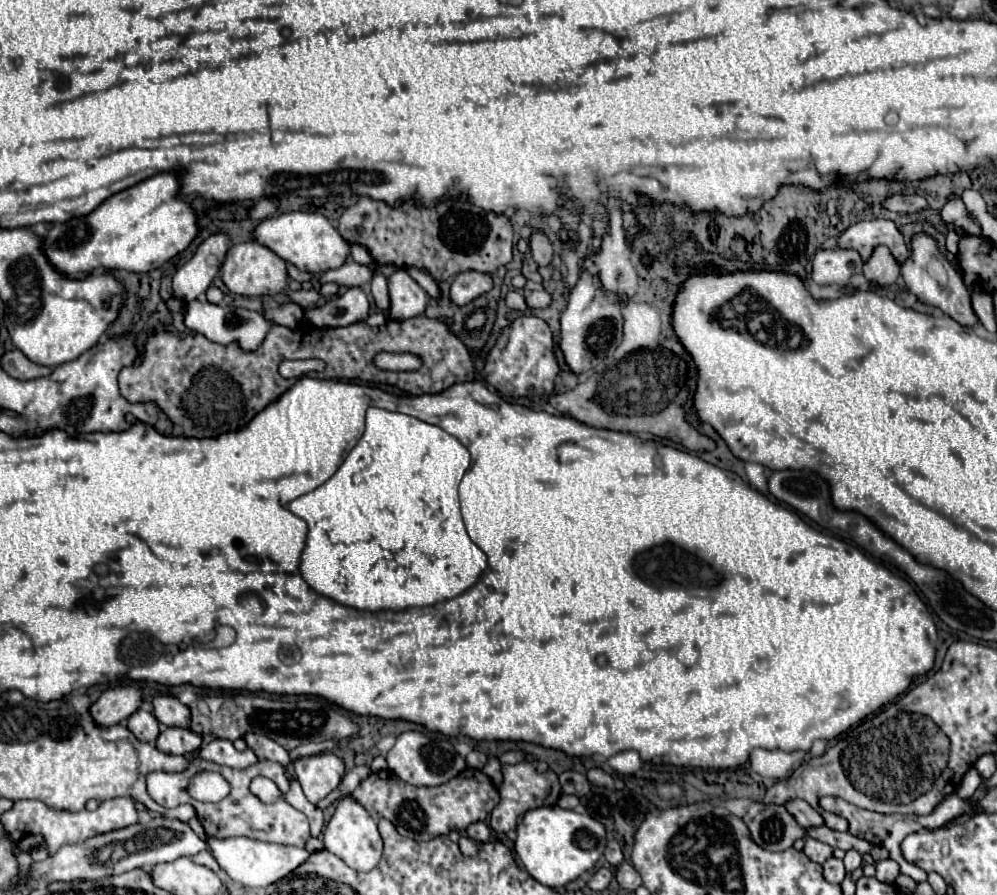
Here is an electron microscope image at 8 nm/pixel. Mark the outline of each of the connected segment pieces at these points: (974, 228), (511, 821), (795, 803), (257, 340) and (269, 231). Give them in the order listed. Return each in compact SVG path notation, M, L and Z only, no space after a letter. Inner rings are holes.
M950 195L946 204L941 211L942 219L945 223L954 223L972 235L981 235L981 227L971 218L970 213L966 210L960 197Z
M521 761L517 765L503 765L503 785L499 787L501 801L499 805L491 811L491 827L499 833L509 833L511 829L517 827L517 819L523 817L529 809L537 809L543 805L557 805L561 797L561 787L559 779L553 771L547 773L537 773L535 767L527 761Z
M793 799L785 805L789 809L789 813L793 813L793 817L797 819L797 823L805 829L811 829L811 827L821 827L825 825L823 817L807 803L807 801L801 801L801 799Z
M191 301L187 305L187 313L185 313L185 325L195 331L205 335L209 341L221 343L221 345L229 345L231 341L237 341L241 345L241 349L245 351L253 351L261 345L261 341L265 339L265 335L269 333L269 329L273 327L273 321L269 321L261 311L251 313L245 307L229 307L229 305L215 305L209 301Z
M283 213L277 217L263 219L251 233L251 237L269 247L281 259L293 263L301 271L309 273L325 273L329 269L337 269L349 257L349 243L337 233L337 229L319 213Z

